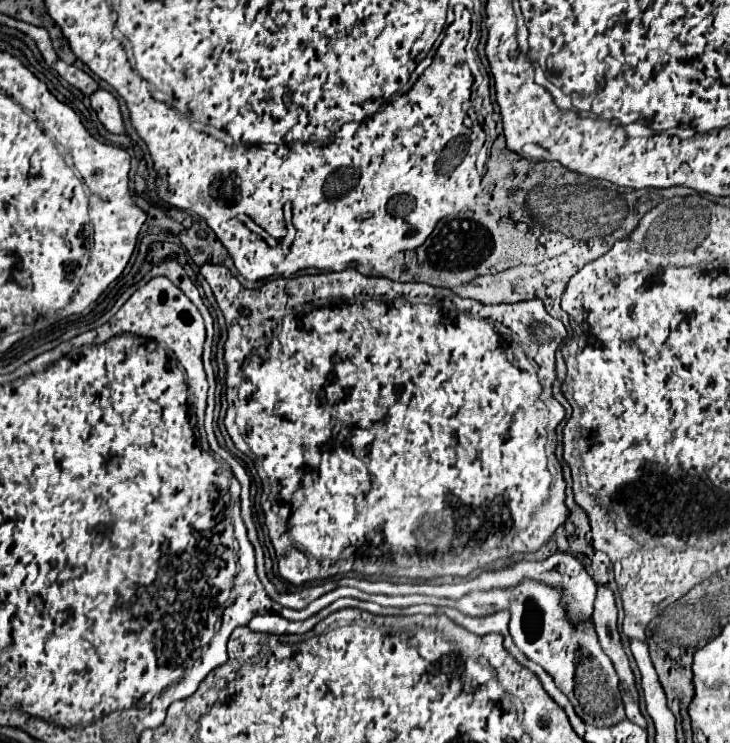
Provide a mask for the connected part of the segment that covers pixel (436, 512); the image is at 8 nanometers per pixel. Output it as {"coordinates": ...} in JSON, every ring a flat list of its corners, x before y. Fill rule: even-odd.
{"coordinates":[[203,264,201,266,201,274,205,276,205,280,209,282,213,294,215,294,215,300,221,308,221,312,225,314,225,322,227,322,227,328,229,328,229,338,227,338,227,344,225,344,225,360,227,360,227,402,229,402,229,410,227,410,227,416,225,416,225,426,227,426,227,432,231,434,235,446,247,454,253,462,255,462,255,468,257,472,261,474,261,480,263,480,263,498,261,498,261,504,263,504,263,512,265,512,265,524,269,528,269,536,271,536,271,544,275,548,275,554,277,554,277,560,279,560,279,574,289,580,291,584,295,586,301,586,305,582,315,582,315,580,327,580,331,576,337,576,337,574,347,574,347,572,359,572,363,576,371,576,371,574,387,574,387,576,397,576,397,578,435,578,435,576,467,576,471,570,477,570,477,568,487,568,489,564,493,564,495,560,499,558,507,558,515,552,535,552,539,546,543,546,551,536,553,532,561,526,561,522,565,522,565,506,563,506,563,500,565,500,565,486,563,486,563,492,561,492,561,500,557,498,551,498,553,496,553,476,549,470,561,470,561,464,555,460,555,444,557,444,557,436,555,436,555,428,561,420,557,420,557,404,553,404,555,400,551,400,547,394,545,394,545,386,541,388,541,382,539,382,539,374,543,376,543,380,547,380,551,374,555,374,555,350,559,348,561,340,565,340,567,336,567,330,563,326,561,320,549,316,543,308,543,302,541,300,525,300,525,302,517,302,517,304,497,304,497,306,485,306,477,300,463,300,459,296,455,296,451,290,443,290,443,288,433,288,429,284,417,284,417,282,393,282,393,280,383,280,383,278,371,278,371,276,363,276,359,274,357,270,349,268,349,270,343,270,343,272,327,272,327,274,305,274,299,278,293,280,293,286,291,286,291,280,289,284,285,282,283,288,289,286,289,294,283,290,285,296,267,296,267,284,259,290,247,290,239,284,239,280,225,268,225,266,215,266,215,264],[297,300,297,306,275,306,275,304,283,304,283,302,295,302],[545,444,549,446,547,450,551,450,551,458,549,458,549,470,547,470,547,458,545,458]]}

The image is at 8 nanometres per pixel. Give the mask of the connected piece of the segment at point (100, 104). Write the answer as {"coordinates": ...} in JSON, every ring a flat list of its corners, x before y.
{"coordinates":[[97,90,91,96,91,106,97,112,101,124,111,134,125,134,125,124,123,124,121,108,119,108,119,102,115,100,113,94,109,94,107,90]]}

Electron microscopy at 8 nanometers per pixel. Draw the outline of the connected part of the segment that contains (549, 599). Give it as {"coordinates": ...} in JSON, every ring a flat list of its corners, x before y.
{"coordinates":[[523,580,517,586,507,588,507,590,501,590,501,588,473,590,459,600,425,596,425,594,379,596,379,594,365,594,357,588,335,588,329,594,323,594,321,598,313,600,305,608,305,618,313,616,321,608,325,608,331,602,335,602,337,598,345,598,345,596,377,602,381,606,397,606,397,608,405,608,405,606,413,606,413,604,453,606,453,608,461,610,463,614,469,614,469,616,485,616,485,614,493,614,493,610,509,608,509,612,511,612,509,630,511,630,511,636,513,636,517,648,521,652,525,652,525,656,529,660,537,662,539,666,543,666,553,676,555,684,573,702,573,706,575,706,575,710,583,722,589,722,595,726,611,726,611,724,617,724,625,718,625,710,623,710,623,702,621,702,621,694,619,694,619,678,617,678,613,664,609,662,607,654,599,646,595,626,585,622,585,620,579,620,575,624,569,618,565,606,561,606,563,590,559,586,551,586,551,584,537,582,537,580]]}

